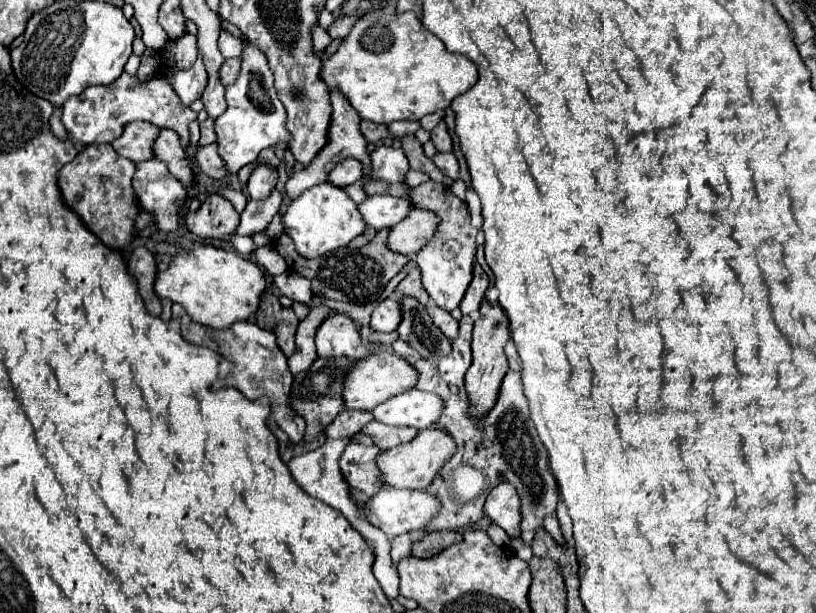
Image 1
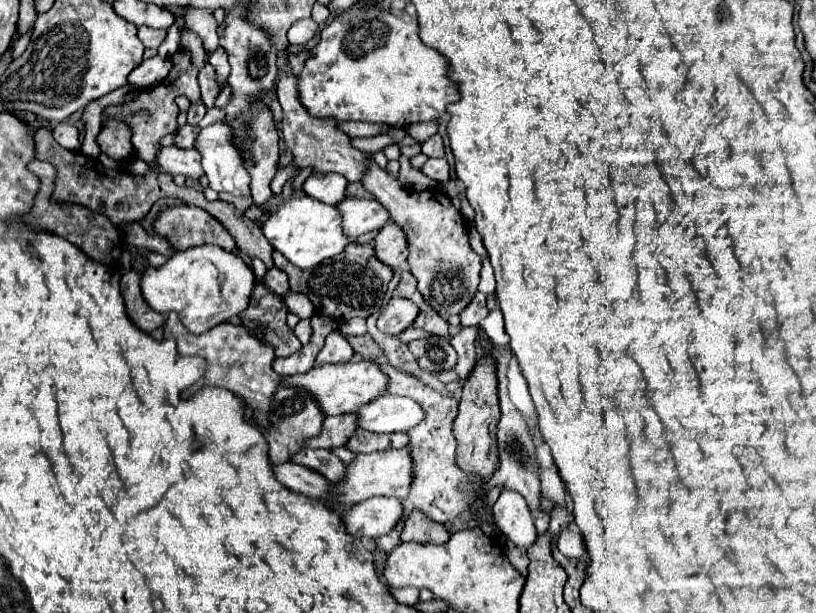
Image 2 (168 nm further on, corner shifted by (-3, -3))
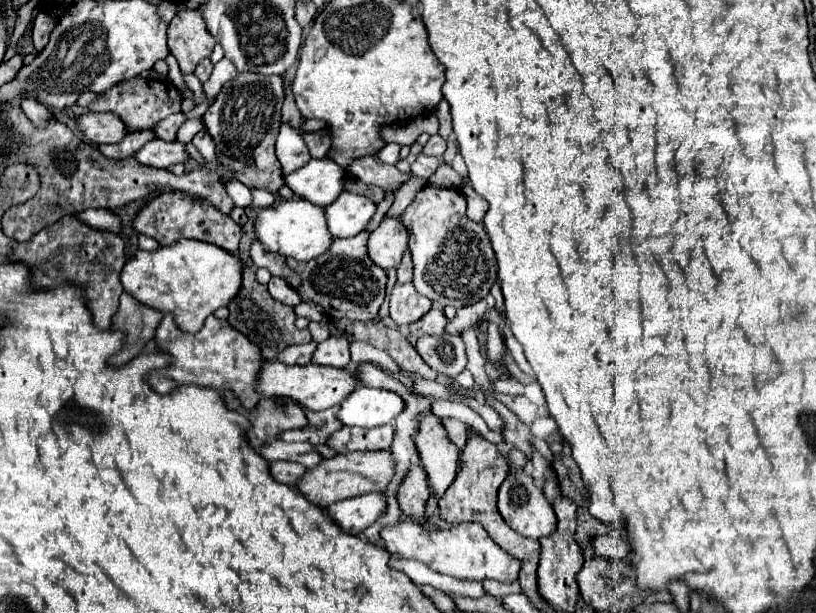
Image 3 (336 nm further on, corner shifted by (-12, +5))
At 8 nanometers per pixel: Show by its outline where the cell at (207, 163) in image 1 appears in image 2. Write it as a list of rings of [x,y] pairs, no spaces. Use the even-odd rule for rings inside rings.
[[[177,146],[161,148],[157,154],[157,170],[173,176],[183,174],[195,180],[205,176],[205,172],[201,170],[201,154],[197,154],[195,148],[193,150],[183,150]]]

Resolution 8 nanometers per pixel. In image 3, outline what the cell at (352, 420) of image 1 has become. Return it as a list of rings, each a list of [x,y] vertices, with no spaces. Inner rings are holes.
[[[338,408],[322,410],[322,412],[308,412],[306,420],[308,424],[302,430],[290,430],[284,432],[280,438],[286,442],[310,442],[310,444],[324,444],[328,436],[342,428],[342,424],[336,420]]]

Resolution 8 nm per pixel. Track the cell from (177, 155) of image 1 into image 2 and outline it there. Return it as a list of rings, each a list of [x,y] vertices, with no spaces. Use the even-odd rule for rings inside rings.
[[[185,30],[183,32],[183,38],[181,38],[181,44],[179,44],[179,50],[171,56],[173,62],[175,62],[175,68],[171,70],[171,74],[157,86],[153,88],[145,88],[139,92],[137,100],[129,102],[129,104],[123,104],[123,106],[109,106],[105,110],[107,116],[115,116],[119,114],[133,130],[133,146],[137,150],[137,156],[141,160],[145,160],[147,164],[155,164],[157,160],[157,150],[161,148],[159,140],[173,132],[175,126],[177,126],[177,114],[179,114],[179,106],[175,104],[175,98],[177,96],[185,96],[189,98],[191,102],[199,102],[201,100],[201,88],[199,88],[199,82],[197,82],[197,76],[199,76],[199,70],[205,66],[205,52],[203,52],[203,42],[201,38],[191,32],[191,30]],[[139,110],[145,110],[147,114],[145,116],[131,116],[131,112],[139,112]]]

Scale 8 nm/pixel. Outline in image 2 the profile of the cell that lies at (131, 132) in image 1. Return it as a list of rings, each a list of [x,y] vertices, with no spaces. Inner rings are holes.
[[[105,120],[103,128],[97,136],[97,144],[101,152],[107,156],[123,162],[135,154],[133,142],[131,142],[131,130],[121,120]]]

